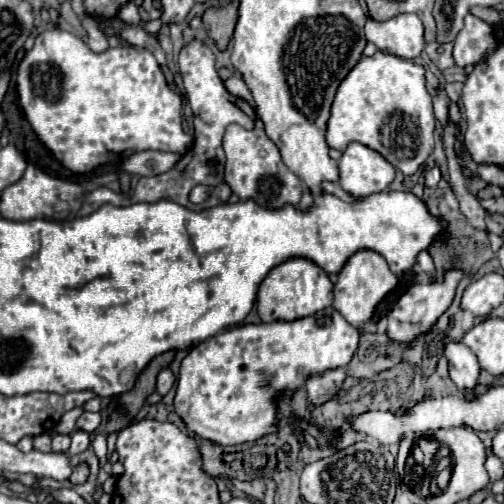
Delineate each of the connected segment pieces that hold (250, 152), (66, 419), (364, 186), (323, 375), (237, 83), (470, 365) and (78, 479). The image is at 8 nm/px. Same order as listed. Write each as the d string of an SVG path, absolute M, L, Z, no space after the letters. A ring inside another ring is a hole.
M260 120L256 122L254 130L244 130L238 124L230 124L224 132L224 152L226 152L224 182L232 188L232 192L240 200L254 200L262 208L270 210L278 210L288 204L298 206L302 198L302 182L294 172L286 168L278 148L264 134L264 126Z
M74 408L74 410L66 412L66 414L62 416L60 424L54 428L54 432L58 432L58 434L68 434L68 432L72 432L80 414L82 414L82 408Z
M348 144L338 168L340 186L352 196L360 198L388 190L396 176L392 164L388 164L380 152L372 152L372 148L364 144Z
M334 368L328 372L318 372L316 376L308 376L306 380L306 390L308 396L314 404L322 404L326 398L330 398L336 388L342 384L342 380L346 378L346 370L344 368Z
M232 76L232 78L224 80L224 86L228 88L228 92L232 92L234 96L240 96L240 98L244 98L248 104L252 104L252 106L254 106L254 102L252 102L252 94L250 94L250 90L246 88L246 84L244 84L244 80L242 80L242 78L238 78L238 76Z
M444 336L444 356L448 360L452 382L460 390L472 390L480 374L476 354L462 340L452 340L450 336Z
M80 464L73 469L73 472L68 480L76 486L76 484L84 484L84 482L88 480L89 475L90 471L88 466L86 464Z

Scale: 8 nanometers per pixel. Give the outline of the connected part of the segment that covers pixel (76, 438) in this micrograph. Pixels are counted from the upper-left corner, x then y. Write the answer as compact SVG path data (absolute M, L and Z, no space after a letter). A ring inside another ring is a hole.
M78 428L78 430L72 432L72 446L70 446L68 454L72 454L72 456L74 456L74 454L80 454L80 452L84 452L88 446L90 446L90 434Z

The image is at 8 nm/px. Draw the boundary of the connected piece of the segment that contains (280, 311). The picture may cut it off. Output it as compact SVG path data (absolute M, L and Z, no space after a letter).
M290 258L268 272L258 288L258 316L262 322L292 322L324 310L332 304L332 288L328 274L308 258Z

